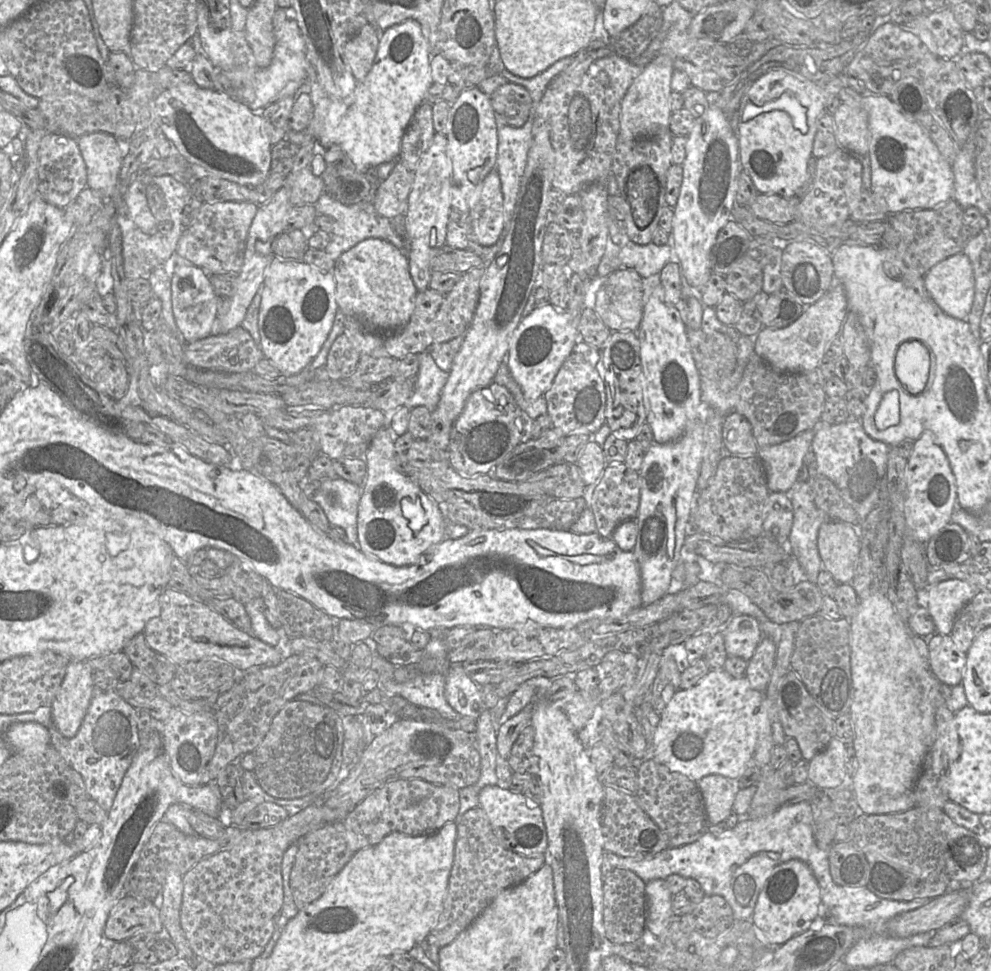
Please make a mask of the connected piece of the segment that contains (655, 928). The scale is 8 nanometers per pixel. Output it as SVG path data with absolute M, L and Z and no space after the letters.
M664 879L647 882L645 892L647 898L646 931L654 937L659 937L671 922L673 894Z

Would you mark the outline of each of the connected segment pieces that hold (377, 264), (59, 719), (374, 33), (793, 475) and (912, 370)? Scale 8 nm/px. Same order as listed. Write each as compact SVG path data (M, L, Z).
M378 238L361 241L335 261L333 275L336 282L336 302L344 315L358 318L373 329L384 332L397 330L409 321L415 308L418 290L409 273L406 253L391 243Z
M71 660L52 703L52 718L66 738L78 732L95 692L94 670L87 661Z
M372 25L363 26L344 46L344 56L356 79L363 80L372 68L379 45L380 31Z
M808 430L785 442L761 447L757 457L761 460L767 478L767 486L770 492L786 492L797 481L799 470L805 456L811 451L811 443L814 430Z
M918 340L902 343L895 355L895 374L904 389L911 395L925 391L930 368L930 352Z

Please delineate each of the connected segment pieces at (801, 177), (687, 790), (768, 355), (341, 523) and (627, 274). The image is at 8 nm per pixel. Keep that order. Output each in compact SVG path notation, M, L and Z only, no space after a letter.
M770 70L759 77L742 97L739 115L750 103L762 109L762 113L751 120L742 121L740 118L737 126L740 162L759 193L785 198L804 195L818 122L826 112L826 101L830 96L822 85L826 84L801 78L790 71Z
M653 759L638 763L638 790L635 797L644 812L667 836L669 847L693 843L708 831L709 822L697 782Z
M839 281L815 303L807 306L792 324L781 329L763 327L755 336L755 353L773 368L793 373L815 371L833 339L840 333L849 311L845 289Z
M338 476L322 479L322 488L314 496L314 501L322 507L331 525L342 527L348 542L355 548L360 548L357 517L362 491L363 486Z
M634 269L615 270L596 293L594 310L611 331L637 332L643 309L642 277Z

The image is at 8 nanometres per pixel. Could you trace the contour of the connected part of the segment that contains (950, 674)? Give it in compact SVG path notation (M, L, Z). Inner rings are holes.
M935 633L927 641L927 645L927 664L935 678L948 687L961 684L966 652L955 645L950 635Z

